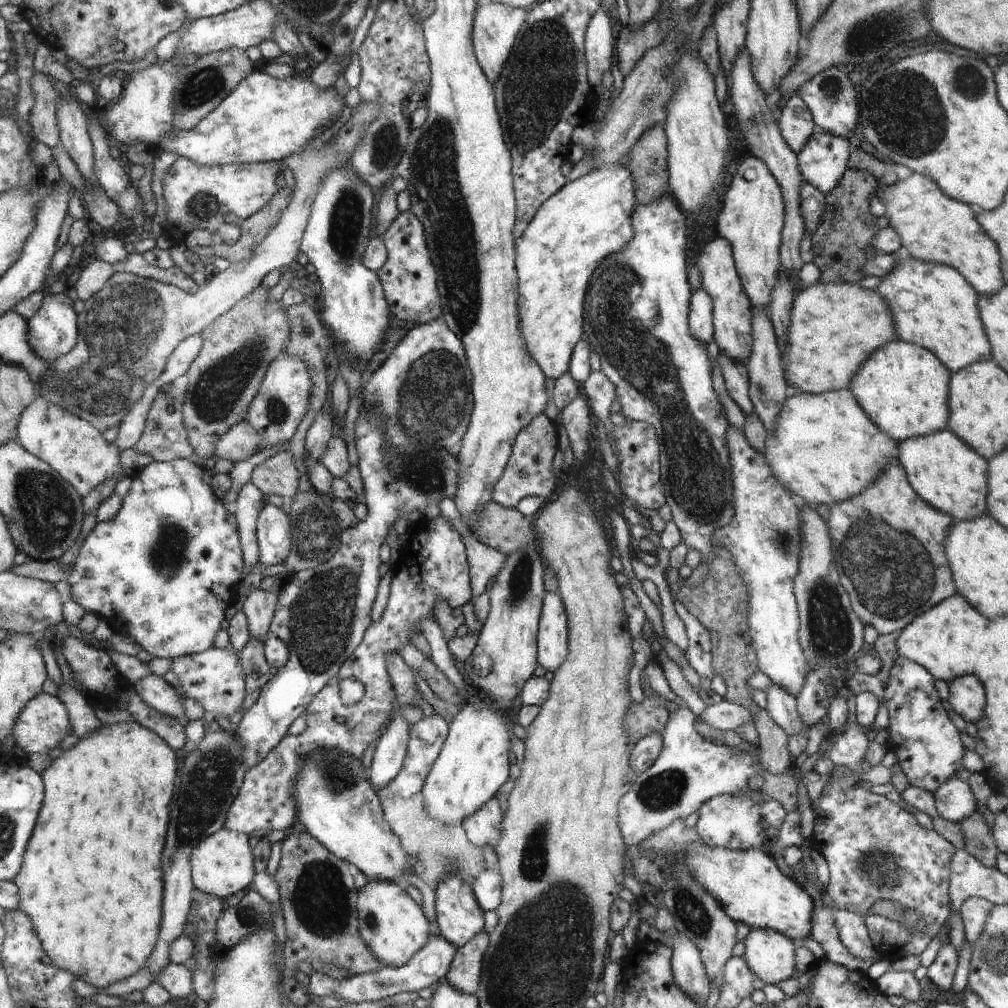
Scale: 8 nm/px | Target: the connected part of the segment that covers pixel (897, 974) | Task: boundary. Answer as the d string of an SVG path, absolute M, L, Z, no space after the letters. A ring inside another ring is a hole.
M891 967L875 981L879 987L881 986L881 992L884 994L902 996L913 1003L920 998L919 980L914 977L914 973Z

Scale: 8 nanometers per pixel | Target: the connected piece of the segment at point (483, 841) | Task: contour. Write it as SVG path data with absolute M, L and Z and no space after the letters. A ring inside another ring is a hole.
M492 799L461 823L468 840L478 848L483 848L486 844L495 848L504 834L502 810L498 808L496 799Z

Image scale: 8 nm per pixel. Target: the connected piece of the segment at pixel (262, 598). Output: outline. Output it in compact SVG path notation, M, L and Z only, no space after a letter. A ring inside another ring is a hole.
M260 588L253 591L244 602L250 639L265 641L270 637L269 630L276 610L277 593L268 594Z

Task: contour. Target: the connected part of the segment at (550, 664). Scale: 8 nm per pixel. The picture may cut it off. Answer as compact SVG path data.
M548 593L544 601L543 616L539 618L539 663L550 672L562 666L568 656L568 619L566 607L558 593Z

